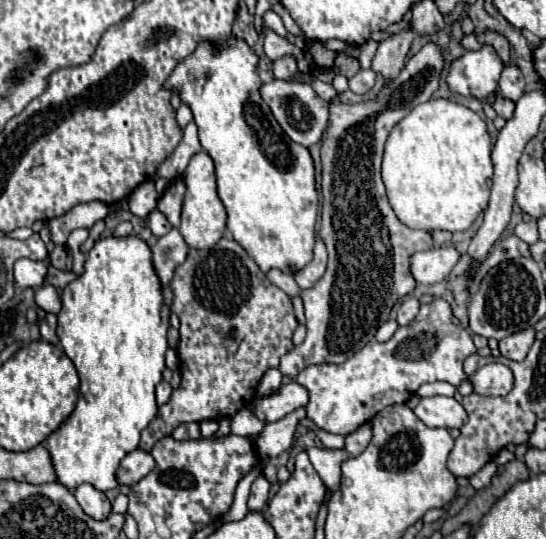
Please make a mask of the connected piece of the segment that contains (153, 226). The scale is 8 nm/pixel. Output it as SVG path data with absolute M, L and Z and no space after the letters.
M154 210L152 214L150 214L150 220L148 220L148 228L152 230L152 234L156 236L156 238L160 238L160 236L164 236L166 232L170 232L170 224L168 224L168 220L166 220L166 216L164 214L160 214L158 210Z

